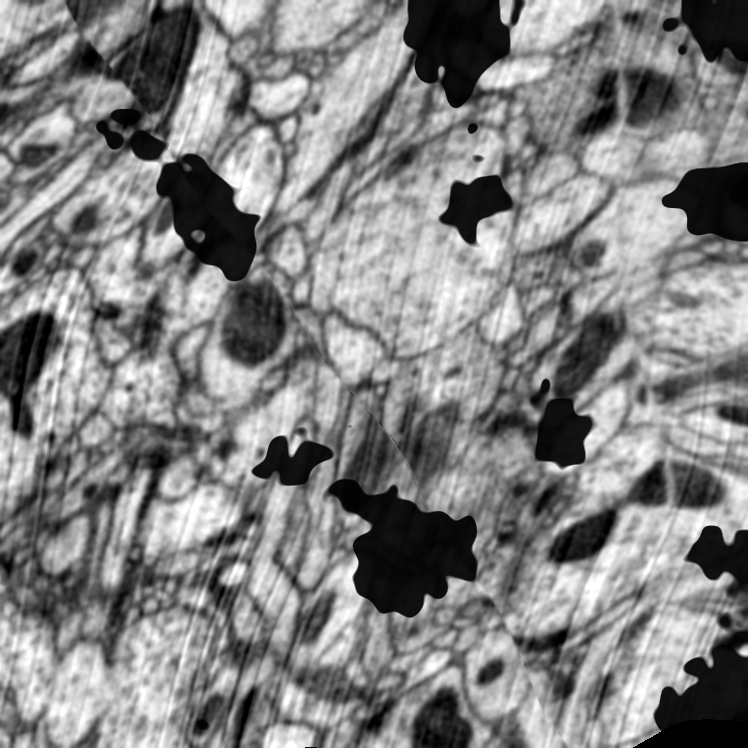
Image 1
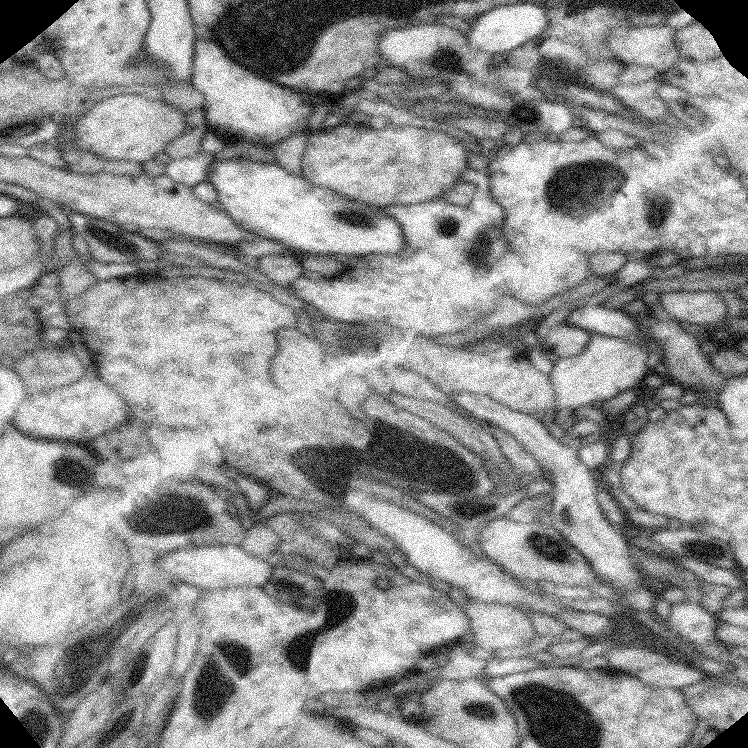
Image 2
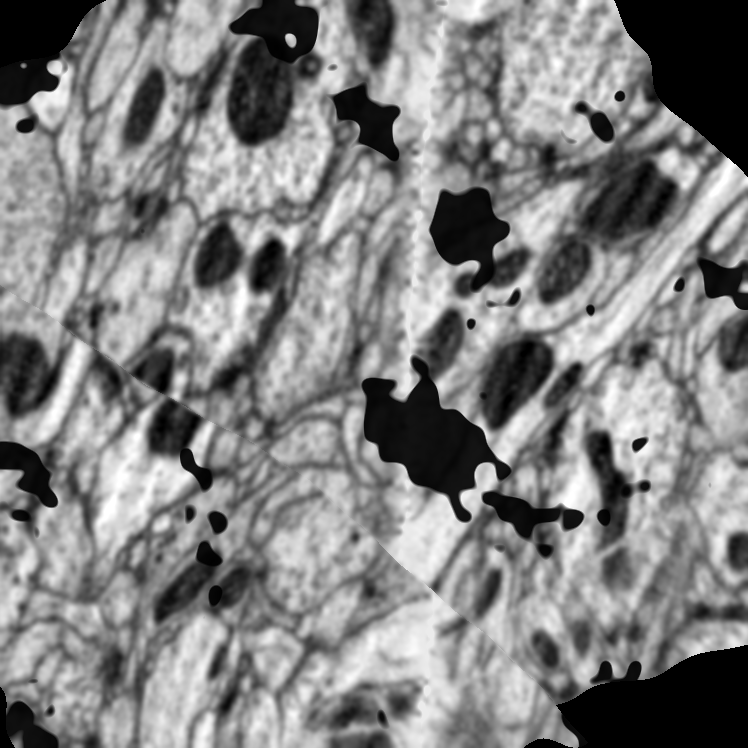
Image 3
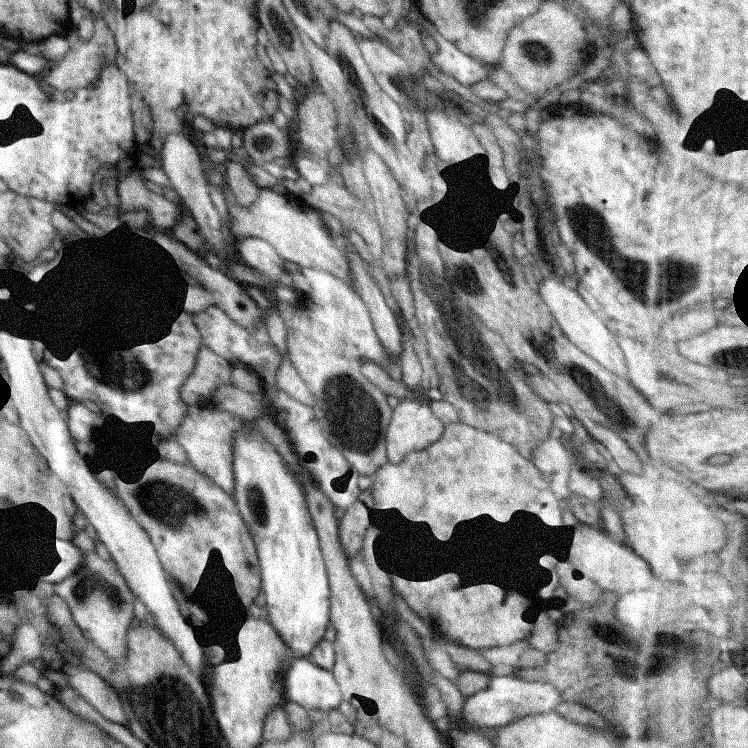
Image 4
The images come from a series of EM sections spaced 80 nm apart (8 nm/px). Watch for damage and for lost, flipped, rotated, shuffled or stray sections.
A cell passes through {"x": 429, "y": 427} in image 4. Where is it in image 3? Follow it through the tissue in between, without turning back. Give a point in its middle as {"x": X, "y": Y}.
{"x": 314, "y": 440}

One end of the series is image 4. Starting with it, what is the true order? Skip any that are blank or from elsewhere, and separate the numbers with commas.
4, 1, 2, 3

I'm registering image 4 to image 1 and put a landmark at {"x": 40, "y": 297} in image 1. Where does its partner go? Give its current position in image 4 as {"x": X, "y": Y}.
{"x": 131, "y": 412}

